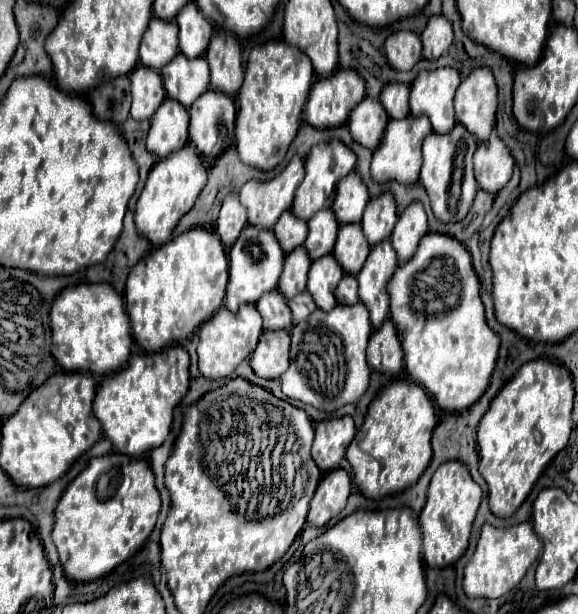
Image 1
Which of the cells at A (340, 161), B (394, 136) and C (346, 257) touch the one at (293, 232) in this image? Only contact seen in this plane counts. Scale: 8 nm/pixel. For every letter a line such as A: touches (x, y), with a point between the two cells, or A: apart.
A: touches (298, 215)
B: apart
C: apart

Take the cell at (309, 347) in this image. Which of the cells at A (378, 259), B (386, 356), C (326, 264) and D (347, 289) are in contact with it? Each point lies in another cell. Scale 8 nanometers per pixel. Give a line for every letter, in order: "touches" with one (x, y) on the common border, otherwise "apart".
A: touches (368, 312)
B: touches (365, 351)
C: touches (327, 311)
D: touches (347, 303)

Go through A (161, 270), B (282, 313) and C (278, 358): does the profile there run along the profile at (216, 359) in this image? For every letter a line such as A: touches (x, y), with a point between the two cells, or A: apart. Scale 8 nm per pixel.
A: touches (207, 319)
B: touches (260, 314)
C: touches (256, 345)

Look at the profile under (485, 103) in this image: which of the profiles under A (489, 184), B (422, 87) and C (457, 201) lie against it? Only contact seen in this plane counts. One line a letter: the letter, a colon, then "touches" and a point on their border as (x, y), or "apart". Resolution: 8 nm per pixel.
A: touches (488, 137)
B: touches (453, 101)
C: touches (468, 130)

